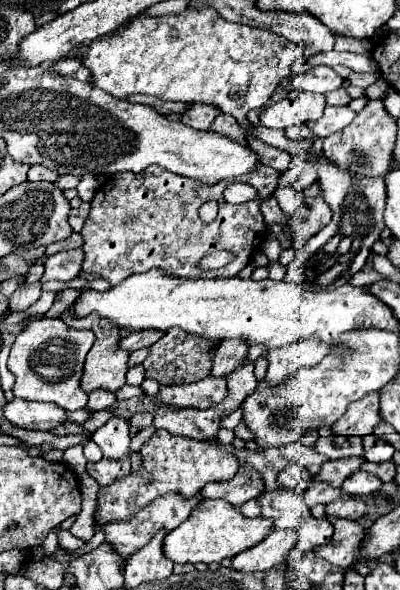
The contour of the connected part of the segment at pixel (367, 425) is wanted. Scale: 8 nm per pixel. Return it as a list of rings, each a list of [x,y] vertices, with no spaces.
[[[369,393],[361,401],[349,405],[347,413],[331,427],[331,435],[351,437],[351,435],[369,435],[379,423],[379,393]]]

